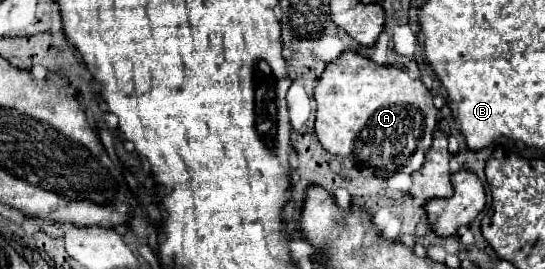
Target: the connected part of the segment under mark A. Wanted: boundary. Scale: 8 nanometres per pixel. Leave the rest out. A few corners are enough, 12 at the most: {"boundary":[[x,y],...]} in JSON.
{"boundary":[[351,50],[315,86],[315,134],[359,168],[423,166],[425,84]]}

